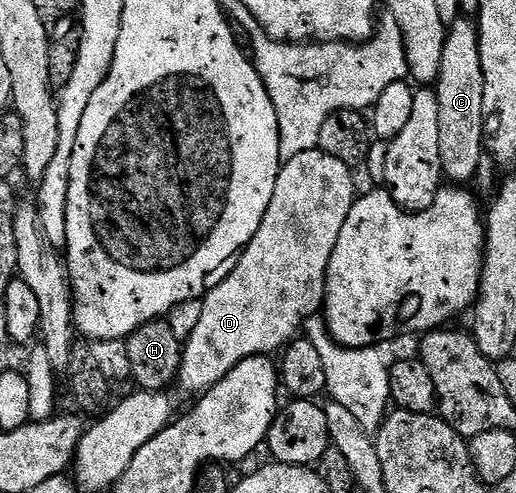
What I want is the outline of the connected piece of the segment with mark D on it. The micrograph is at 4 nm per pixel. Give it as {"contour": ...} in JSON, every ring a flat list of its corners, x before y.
{"contour":[[310,149,301,155,297,155,293,159,283,161,279,178,277,179,277,187,273,187,273,199,269,199,269,211,265,211,265,219,261,219,261,227,257,227,257,235,253,235,253,239,246,245,239,254,231,273,219,285,214,286,202,298,204,303,204,311,201,312,201,319,198,320,197,327,194,328,190,338,183,345,183,362,179,368,177,378,178,388,183,388,187,393,195,393,194,395,202,395,207,390,213,388,221,379,225,379,225,375,229,375,229,371,233,371,233,367,237,367,237,363,241,363,250,357,261,357,264,355,274,354,276,351,282,350,296,336,295,333,304,328,308,324,309,319,316,312,317,314,323,307,323,295,327,286,327,268,329,267,329,259,333,255,333,247,337,247,337,235,341,235,341,227,345,227,345,219,349,219,349,211,353,207,357,190,355,190,355,177,352,166,341,163,341,159,333,159,333,155,325,155,317,149]]}

